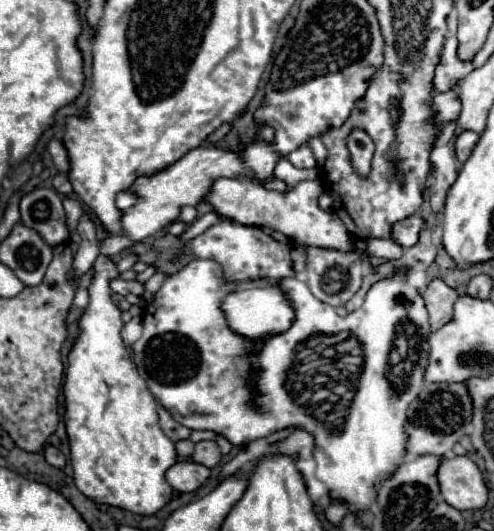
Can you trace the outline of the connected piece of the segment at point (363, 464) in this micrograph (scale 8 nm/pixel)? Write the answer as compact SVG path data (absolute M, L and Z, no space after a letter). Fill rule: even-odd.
M190 260L174 276L170 276L154 294L154 300L144 308L144 332L140 340L130 346L140 376L148 382L154 398L184 426L190 430L222 434L234 446L246 446L250 440L266 438L290 426L306 430L316 442L316 478L328 488L330 498L356 506L358 512L368 510L376 498L376 484L388 480L408 454L408 434L404 430L406 410L424 386L422 378L428 364L426 338L432 332L420 290L408 284L408 274L402 268L392 276L374 282L358 310L338 316L332 306L314 298L304 280L296 276L282 278L278 288L292 304L294 322L286 332L266 336L256 344L232 332L226 324L222 296L234 290L234 286L234 282L224 280L224 270L216 260ZM252 378L254 384L248 386Z

